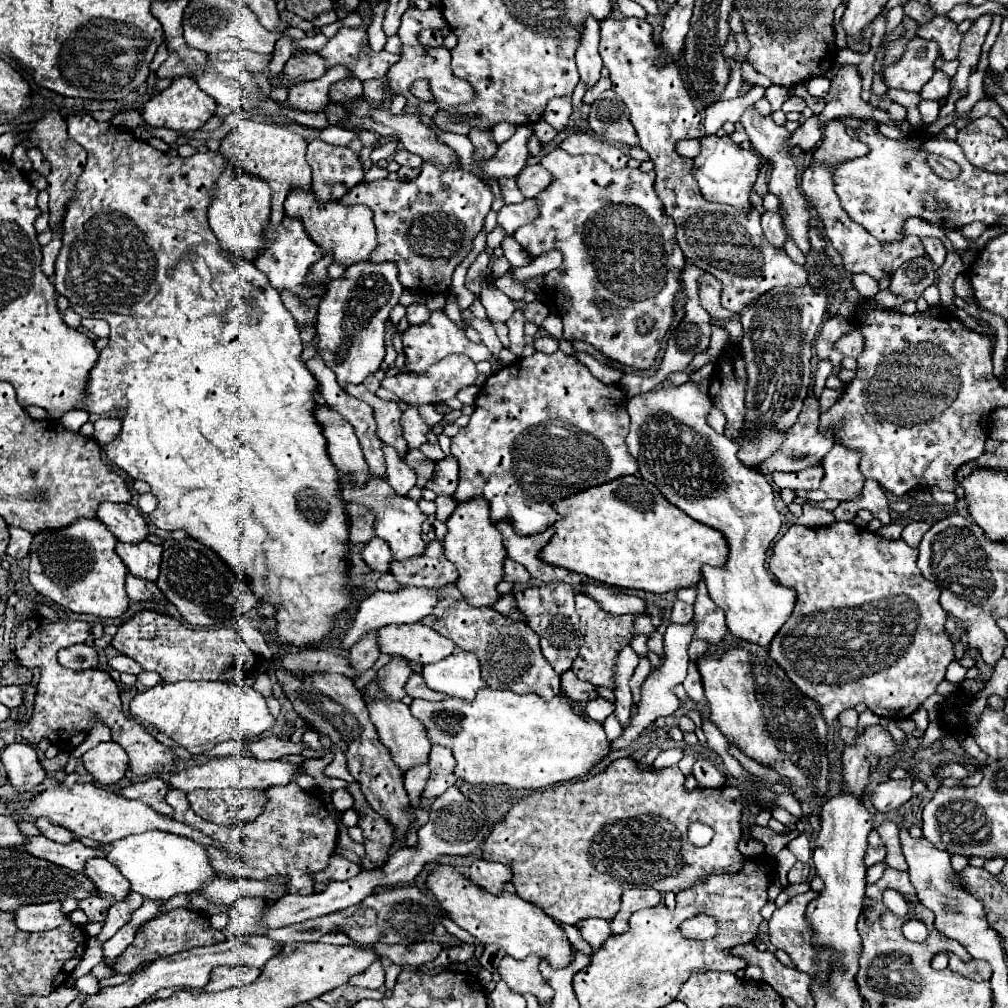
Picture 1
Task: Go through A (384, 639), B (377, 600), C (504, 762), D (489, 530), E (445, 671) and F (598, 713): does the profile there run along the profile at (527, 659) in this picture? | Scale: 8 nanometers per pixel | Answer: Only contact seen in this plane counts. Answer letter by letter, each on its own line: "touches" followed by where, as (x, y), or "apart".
A: touches (440, 634)
B: touches (434, 606)
C: touches (522, 693)
D: touches (467, 601)
E: touches (478, 661)
F: apart

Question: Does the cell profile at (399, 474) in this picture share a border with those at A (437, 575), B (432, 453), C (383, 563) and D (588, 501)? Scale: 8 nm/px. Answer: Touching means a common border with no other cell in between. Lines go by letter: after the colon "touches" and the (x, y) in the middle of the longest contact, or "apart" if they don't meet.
A: apart
B: apart
C: apart
D: apart

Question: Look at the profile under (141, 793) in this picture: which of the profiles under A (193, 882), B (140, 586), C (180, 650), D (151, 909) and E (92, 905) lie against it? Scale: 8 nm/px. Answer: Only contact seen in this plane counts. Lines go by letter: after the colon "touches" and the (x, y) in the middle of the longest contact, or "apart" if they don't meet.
A: apart
B: apart
C: apart
D: apart
E: apart

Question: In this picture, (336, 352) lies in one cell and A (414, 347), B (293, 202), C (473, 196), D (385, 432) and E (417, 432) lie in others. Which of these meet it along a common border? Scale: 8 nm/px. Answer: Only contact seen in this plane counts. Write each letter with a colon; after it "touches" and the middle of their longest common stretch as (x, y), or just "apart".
A: apart
B: touches (356, 262)
C: touches (392, 263)
D: touches (352, 384)
E: apart

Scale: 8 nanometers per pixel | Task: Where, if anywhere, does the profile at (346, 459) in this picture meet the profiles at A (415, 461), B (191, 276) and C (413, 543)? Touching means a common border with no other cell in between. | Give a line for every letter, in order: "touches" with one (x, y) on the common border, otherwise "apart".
A: apart
B: touches (326, 442)
C: touches (364, 482)

